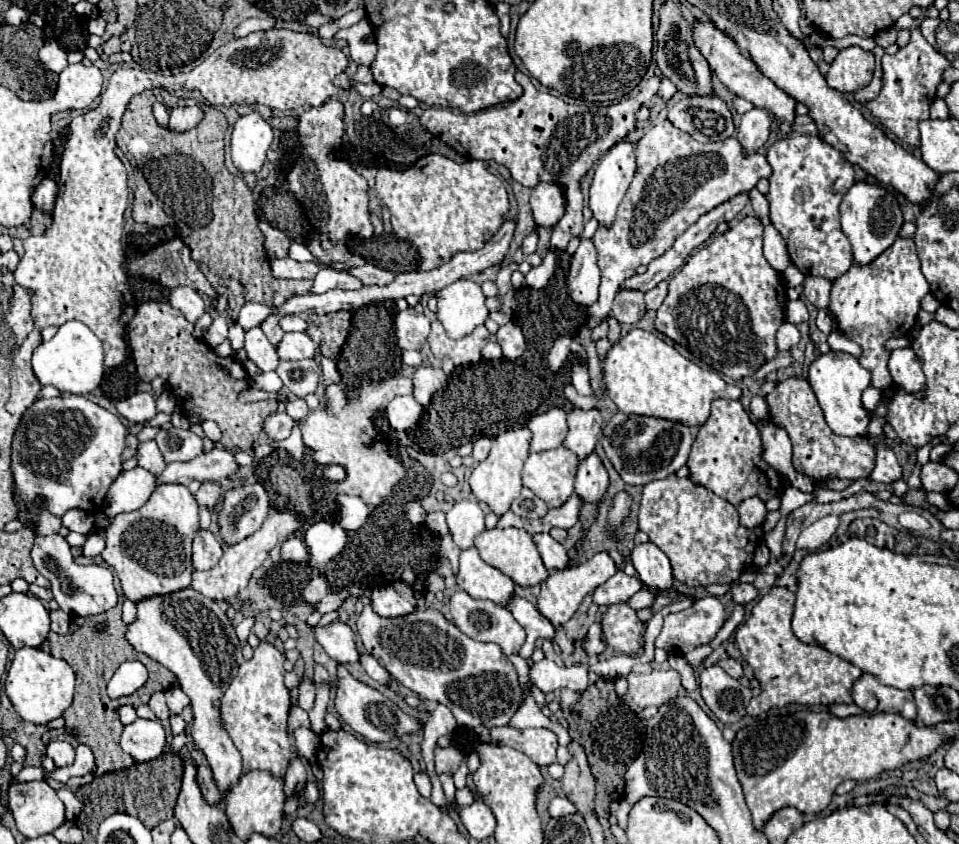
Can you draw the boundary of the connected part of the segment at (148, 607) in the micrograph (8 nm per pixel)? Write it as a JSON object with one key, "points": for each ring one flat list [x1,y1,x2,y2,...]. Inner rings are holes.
{"points":[[191,587,167,595,145,597,135,605,137,617,127,625,125,639,139,653,145,653,177,675,179,685,189,695,195,713,191,733,193,741,205,753,215,785,221,791,221,799,225,799,241,779,241,755,219,723,219,695,223,695,227,683,235,677,239,663,243,663,241,643,235,629,217,601,199,595]]}

